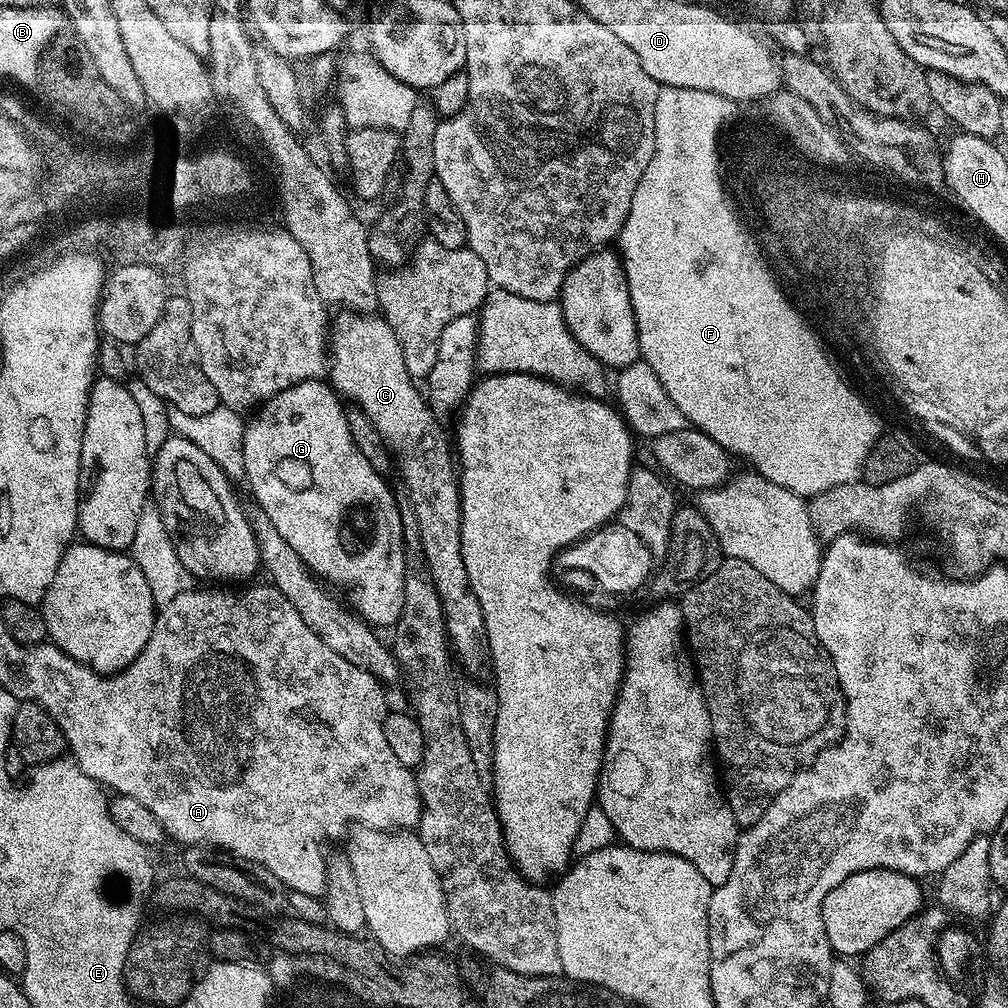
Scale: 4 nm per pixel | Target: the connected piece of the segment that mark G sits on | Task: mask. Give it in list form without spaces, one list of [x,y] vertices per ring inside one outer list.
[[[323,379],[298,382],[294,386],[282,390],[278,395],[271,396],[264,404],[255,409],[253,416],[256,417],[253,420],[249,419],[244,425],[244,457],[246,458],[244,475],[246,484],[252,487],[251,499],[259,504],[260,509],[266,514],[266,518],[270,518],[270,522],[274,522],[278,534],[282,534],[282,538],[286,538],[286,542],[290,542],[290,546],[294,546],[294,554],[298,554],[302,558],[308,571],[319,577],[321,581],[329,580],[334,587],[341,588],[345,598],[352,603],[351,611],[360,619],[365,620],[367,624],[373,625],[377,629],[391,629],[402,614],[402,602],[404,601],[404,542],[400,504],[398,499],[396,500],[395,494],[392,493],[391,486],[387,484],[389,481],[375,472],[354,444],[350,428],[347,425],[345,409],[336,389]]]

